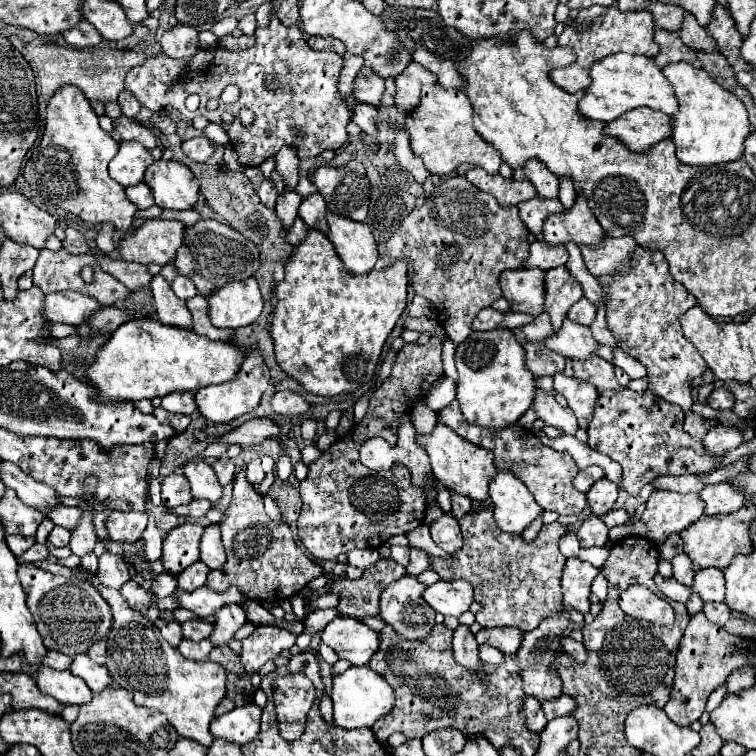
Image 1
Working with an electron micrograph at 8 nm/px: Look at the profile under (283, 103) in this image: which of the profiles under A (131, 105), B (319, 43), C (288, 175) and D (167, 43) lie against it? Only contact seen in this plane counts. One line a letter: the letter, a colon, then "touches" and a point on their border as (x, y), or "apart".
A: touches (134, 95)
B: touches (322, 50)
C: touches (285, 145)
D: touches (181, 59)

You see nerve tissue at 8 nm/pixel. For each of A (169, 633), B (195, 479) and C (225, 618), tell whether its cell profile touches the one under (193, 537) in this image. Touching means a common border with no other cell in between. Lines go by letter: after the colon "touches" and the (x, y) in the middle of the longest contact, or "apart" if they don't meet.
A: apart
B: apart
C: apart

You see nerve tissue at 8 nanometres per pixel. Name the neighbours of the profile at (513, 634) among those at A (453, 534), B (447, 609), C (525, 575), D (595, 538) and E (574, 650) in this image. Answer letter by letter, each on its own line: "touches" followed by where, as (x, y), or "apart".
A: apart
B: apart
C: touches (505, 625)
D: apart
E: apart

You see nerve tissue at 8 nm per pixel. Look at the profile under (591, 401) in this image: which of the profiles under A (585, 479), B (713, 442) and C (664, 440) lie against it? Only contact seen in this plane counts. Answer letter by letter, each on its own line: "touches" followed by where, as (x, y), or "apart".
A: apart
B: apart
C: touches (597, 393)

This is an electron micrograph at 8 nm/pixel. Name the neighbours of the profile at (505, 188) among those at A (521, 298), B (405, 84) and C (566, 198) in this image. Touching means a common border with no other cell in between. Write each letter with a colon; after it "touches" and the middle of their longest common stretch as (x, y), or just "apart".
A: apart
B: apart
C: apart

